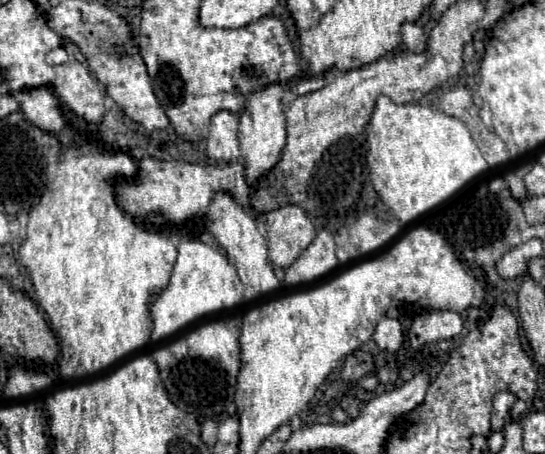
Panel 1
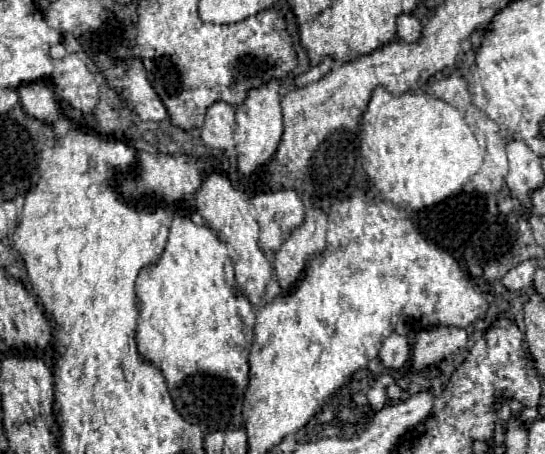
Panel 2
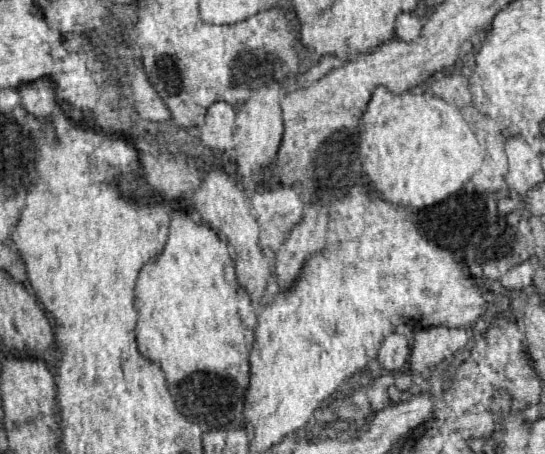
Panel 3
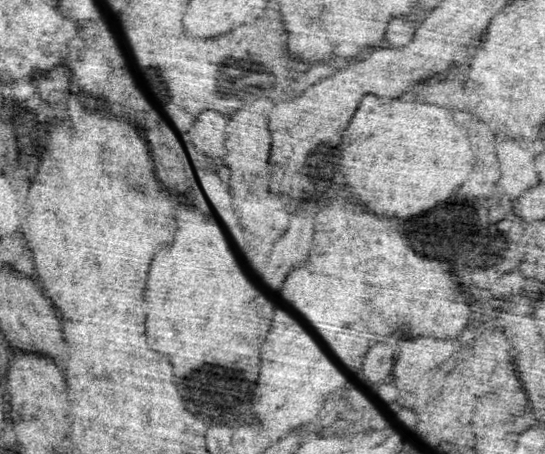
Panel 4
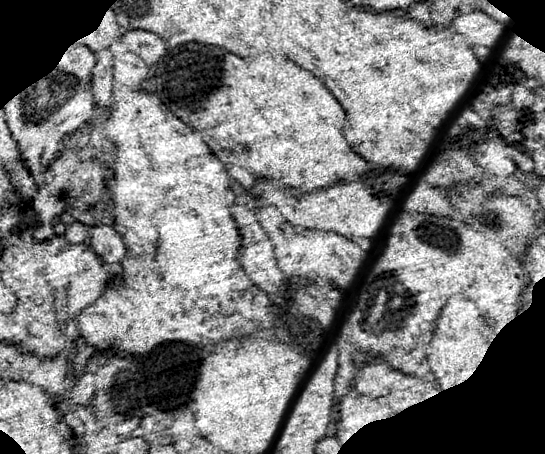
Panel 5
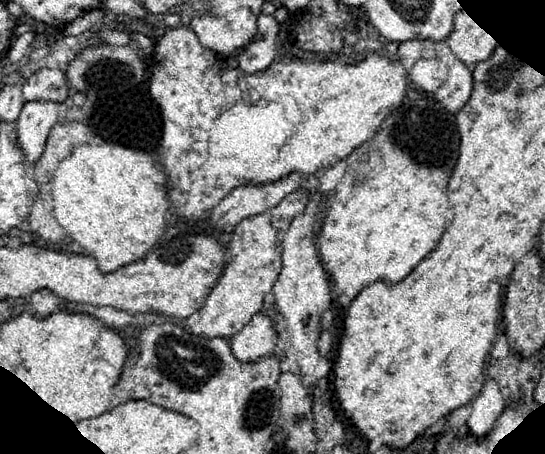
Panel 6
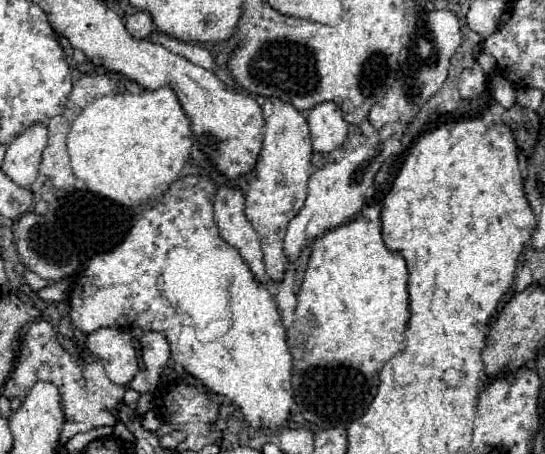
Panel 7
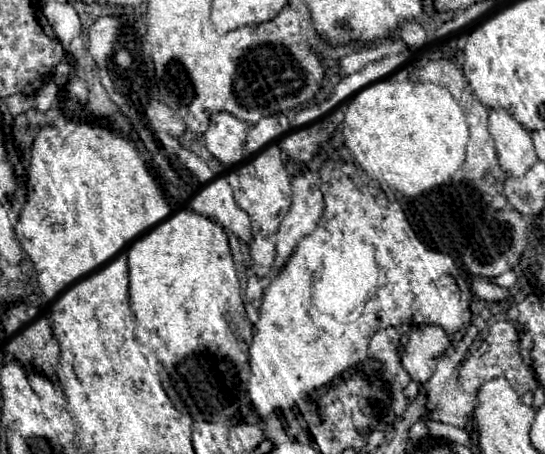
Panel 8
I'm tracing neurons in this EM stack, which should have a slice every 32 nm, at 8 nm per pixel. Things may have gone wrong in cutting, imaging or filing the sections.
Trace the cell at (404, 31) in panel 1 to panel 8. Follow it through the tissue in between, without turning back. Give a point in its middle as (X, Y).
(414, 35)

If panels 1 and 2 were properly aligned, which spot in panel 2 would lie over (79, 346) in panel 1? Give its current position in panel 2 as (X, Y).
(70, 327)

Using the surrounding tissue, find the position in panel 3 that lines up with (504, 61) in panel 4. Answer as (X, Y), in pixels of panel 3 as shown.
(509, 57)

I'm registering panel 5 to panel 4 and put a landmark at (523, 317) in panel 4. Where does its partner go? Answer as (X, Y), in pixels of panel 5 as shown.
(49, 381)

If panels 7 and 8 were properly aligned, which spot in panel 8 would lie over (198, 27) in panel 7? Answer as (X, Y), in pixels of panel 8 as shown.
(350, 32)

